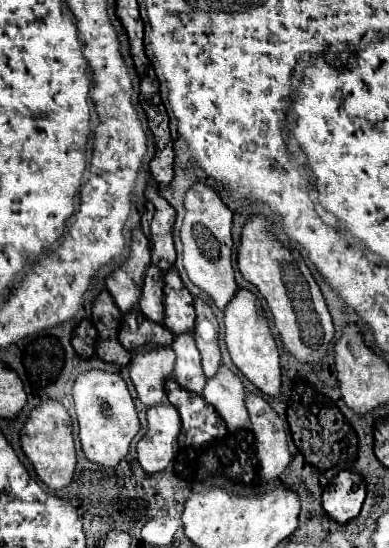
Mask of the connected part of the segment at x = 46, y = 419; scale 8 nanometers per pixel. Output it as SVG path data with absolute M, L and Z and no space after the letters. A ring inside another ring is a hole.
M46 400L38 408L34 408L28 422L24 424L20 442L22 442L24 454L34 464L38 478L50 490L64 490L72 482L74 470L76 470L76 448L74 448L74 440L72 440L72 420L60 402Z

